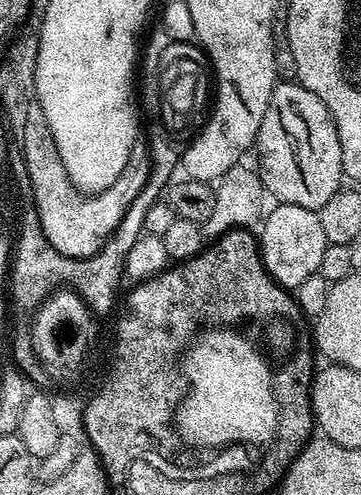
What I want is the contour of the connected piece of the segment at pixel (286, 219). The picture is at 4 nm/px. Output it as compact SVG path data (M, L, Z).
M280 203L274 206L273 210L269 209L264 214L263 224L260 226L261 258L278 285L284 285L286 289L293 291L299 283L303 283L303 279L307 279L307 275L320 270L323 251L330 244L327 235L323 235L323 223L319 223L318 210Z

